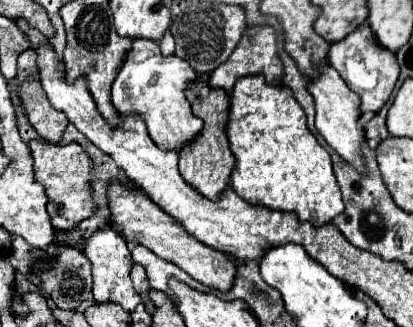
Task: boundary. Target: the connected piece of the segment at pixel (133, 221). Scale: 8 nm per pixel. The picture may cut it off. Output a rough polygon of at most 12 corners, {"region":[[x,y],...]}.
{"region":[[109,188],[111,224],[221,292],[233,258],[205,246],[145,192]]}

